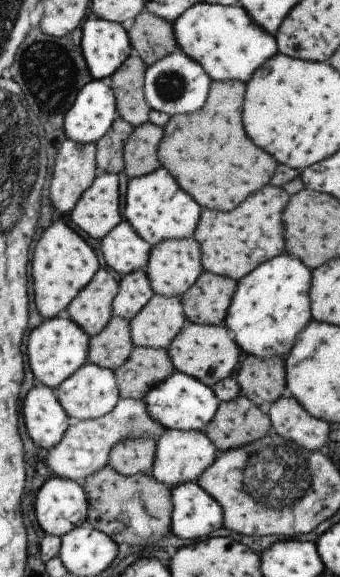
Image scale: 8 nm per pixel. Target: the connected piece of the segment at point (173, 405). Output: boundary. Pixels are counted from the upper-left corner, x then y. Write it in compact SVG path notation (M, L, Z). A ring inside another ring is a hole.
M177 371L148 390L141 400L144 400L148 408L148 416L154 422L162 424L164 429L178 431L203 431L204 426L212 420L219 404L214 392L207 385Z

